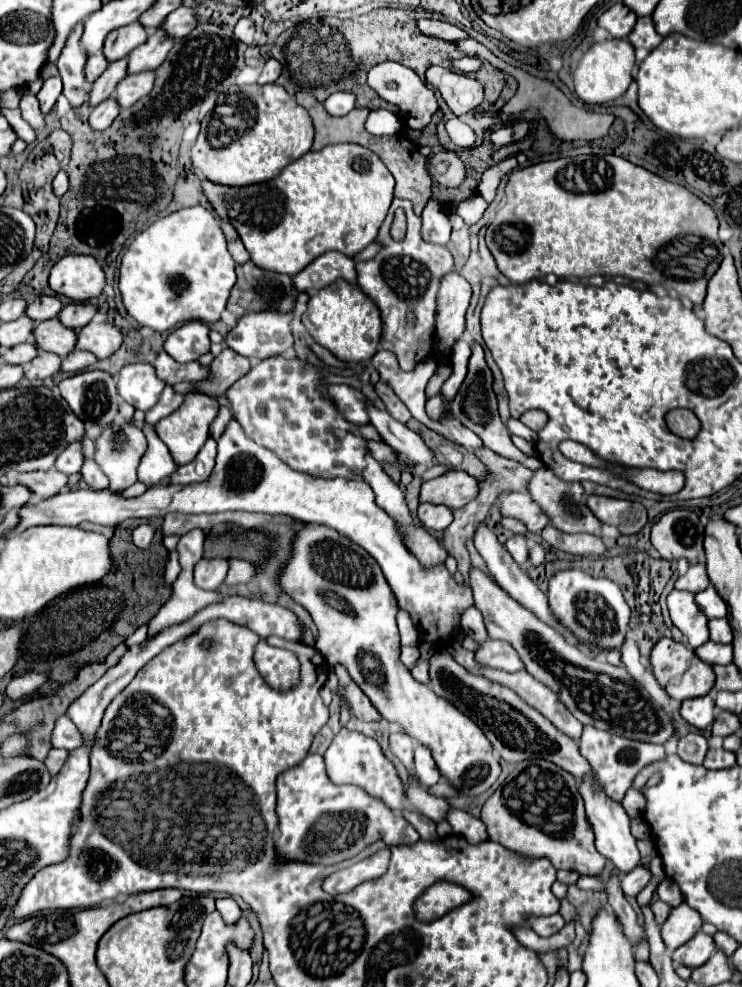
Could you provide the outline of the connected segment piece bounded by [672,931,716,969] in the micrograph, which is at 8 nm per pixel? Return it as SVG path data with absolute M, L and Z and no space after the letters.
M698 931L688 943L684 943L682 947L678 947L672 955L674 963L680 963L680 965L686 965L690 969L696 969L700 965L704 965L710 955L714 953L714 941L710 935Z

